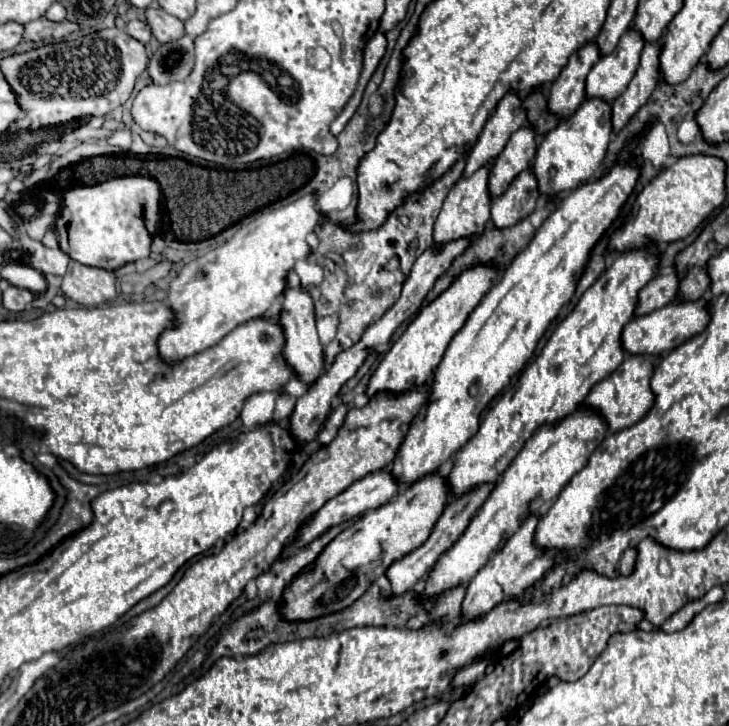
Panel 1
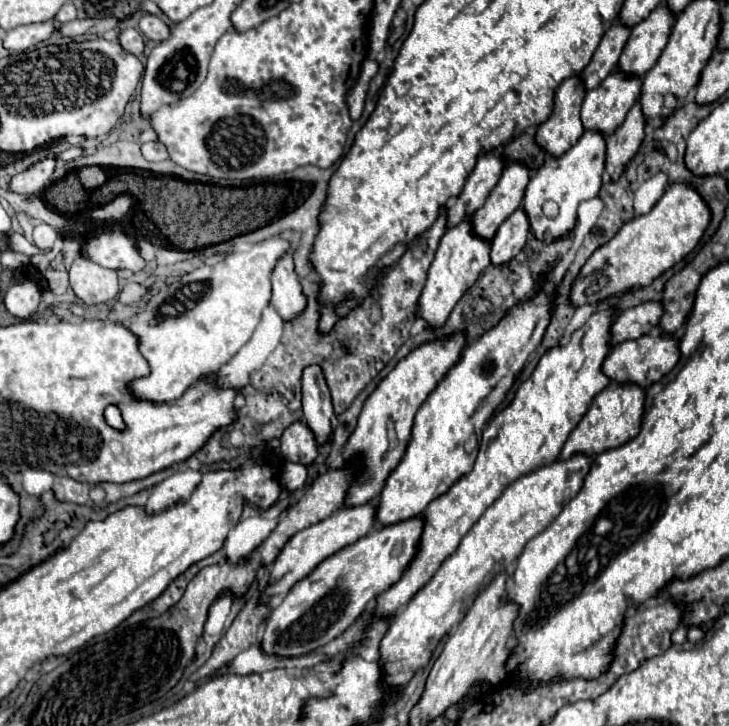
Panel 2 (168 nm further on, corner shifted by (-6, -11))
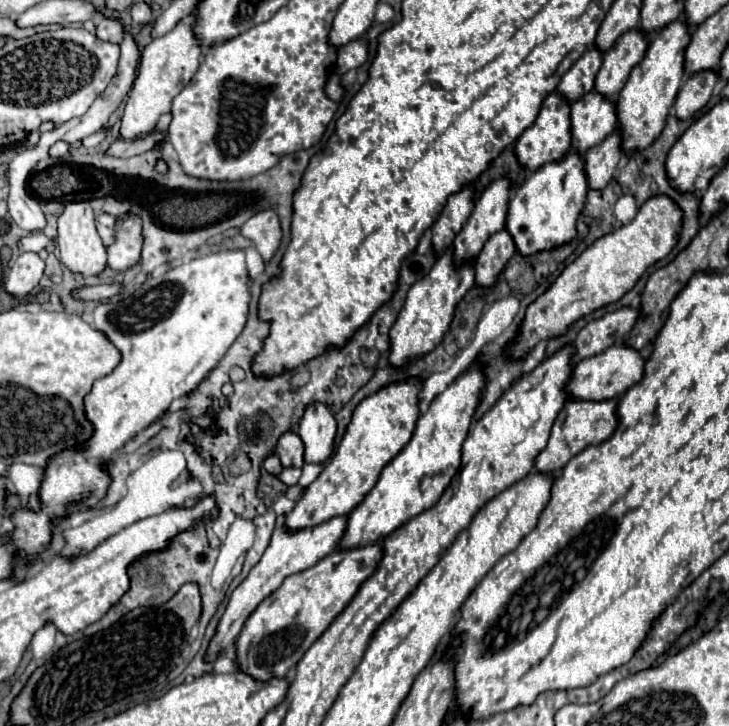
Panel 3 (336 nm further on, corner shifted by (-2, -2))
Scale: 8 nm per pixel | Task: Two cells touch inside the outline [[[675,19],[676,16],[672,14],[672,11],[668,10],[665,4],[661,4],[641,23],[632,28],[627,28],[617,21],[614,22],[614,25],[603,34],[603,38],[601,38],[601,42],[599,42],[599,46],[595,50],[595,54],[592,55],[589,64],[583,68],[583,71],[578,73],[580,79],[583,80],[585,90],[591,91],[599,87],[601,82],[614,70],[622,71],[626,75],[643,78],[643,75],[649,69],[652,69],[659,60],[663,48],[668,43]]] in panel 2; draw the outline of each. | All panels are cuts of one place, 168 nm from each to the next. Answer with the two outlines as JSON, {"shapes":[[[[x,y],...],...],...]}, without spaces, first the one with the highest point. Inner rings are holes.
{"shapes":[[[[665,4],[658,5],[641,23],[630,28],[616,70],[643,78],[666,47],[676,16]]],[[[617,21],[603,34],[591,61],[583,68],[583,71],[578,73],[580,79],[583,80],[586,91],[599,87],[601,82],[612,71],[616,70],[619,56],[622,55],[629,34],[630,28]]]]}

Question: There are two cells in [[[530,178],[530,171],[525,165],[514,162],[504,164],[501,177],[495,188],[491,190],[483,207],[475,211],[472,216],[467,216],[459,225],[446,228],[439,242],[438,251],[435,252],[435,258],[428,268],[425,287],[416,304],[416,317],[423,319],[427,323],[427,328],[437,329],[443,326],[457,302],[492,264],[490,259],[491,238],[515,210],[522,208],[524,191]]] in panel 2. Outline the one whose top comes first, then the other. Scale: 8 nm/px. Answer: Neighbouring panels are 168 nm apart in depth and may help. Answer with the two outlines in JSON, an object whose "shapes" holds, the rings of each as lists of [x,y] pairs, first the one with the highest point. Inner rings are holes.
{"shapes":[[[[514,162],[504,164],[501,177],[499,177],[497,185],[495,185],[495,188],[491,190],[489,197],[485,200],[485,204],[470,216],[472,233],[477,235],[477,237],[480,237],[480,239],[491,242],[491,238],[494,237],[499,226],[504,223],[515,210],[522,208],[524,191],[525,188],[527,188],[527,184],[529,184],[530,178],[530,171],[525,165]]],[[[470,216],[459,225],[446,228],[435,258],[428,268],[425,287],[416,304],[416,317],[423,319],[427,328],[437,329],[443,326],[457,302],[491,264],[490,241],[480,239],[472,233]]]]}

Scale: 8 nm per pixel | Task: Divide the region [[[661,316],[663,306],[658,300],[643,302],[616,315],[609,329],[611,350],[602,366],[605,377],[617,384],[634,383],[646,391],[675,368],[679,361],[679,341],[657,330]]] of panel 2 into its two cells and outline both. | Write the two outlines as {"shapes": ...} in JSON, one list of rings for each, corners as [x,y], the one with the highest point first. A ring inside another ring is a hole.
{"shapes":[[[[646,301],[617,314],[609,329],[610,346],[623,341],[639,339],[658,329],[659,320],[663,316],[663,306],[660,301]]],[[[655,330],[641,338],[623,341],[612,346],[609,354],[603,361],[603,375],[613,383],[625,384],[634,383],[640,389],[646,391],[653,383],[662,379],[671,368],[679,361],[679,341],[677,337],[667,335],[659,330]]]]}

